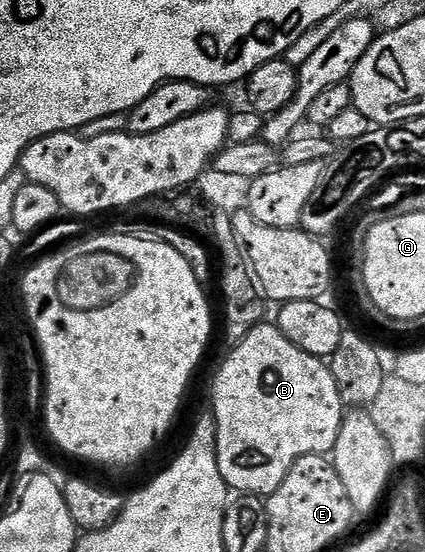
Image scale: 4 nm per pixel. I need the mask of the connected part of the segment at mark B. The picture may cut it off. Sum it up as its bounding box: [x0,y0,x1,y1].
[210,323,345,499]

